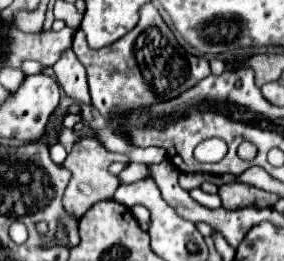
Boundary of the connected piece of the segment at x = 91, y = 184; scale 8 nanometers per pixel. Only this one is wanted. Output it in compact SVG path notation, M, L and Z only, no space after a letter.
M84 138L84 140L78 140L72 148L72 152L68 154L66 162L64 162L64 168L68 168L72 172L72 178L70 178L70 184L66 188L66 194L64 194L64 210L68 214L72 214L74 218L80 218L92 204L100 202L100 200L110 200L116 192L116 188L120 186L118 178L114 174L108 172L108 166L112 162L118 162L118 160L126 160L124 156L120 154L114 154L114 152L108 152L102 142L98 142L96 138Z

